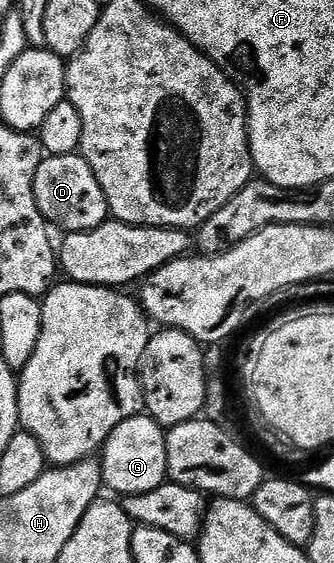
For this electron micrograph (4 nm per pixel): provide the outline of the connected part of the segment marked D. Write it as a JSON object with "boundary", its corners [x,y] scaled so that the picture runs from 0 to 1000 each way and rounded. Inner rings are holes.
{"boundary":[[[204,272],[174,279],[138,277],[105,304],[105,361],[150,401],[174,400],[195,414],[272,410],[314,393],[329,391],[326,362],[284,318],[284,304],[231,272]]]}

